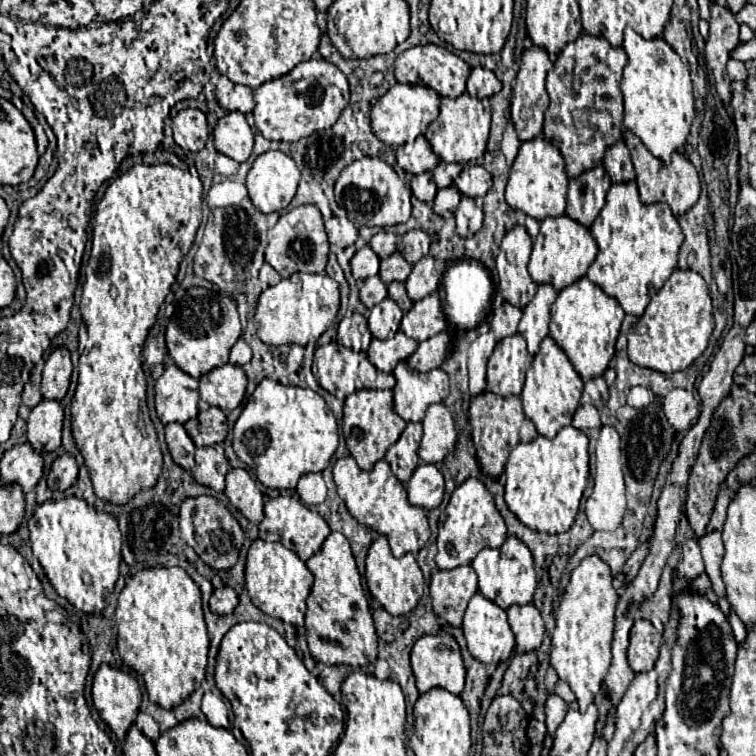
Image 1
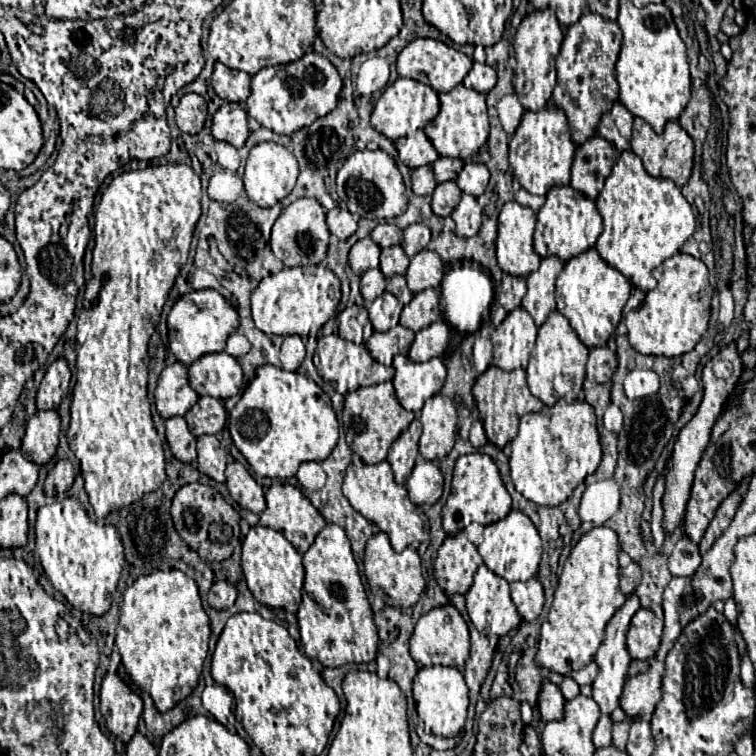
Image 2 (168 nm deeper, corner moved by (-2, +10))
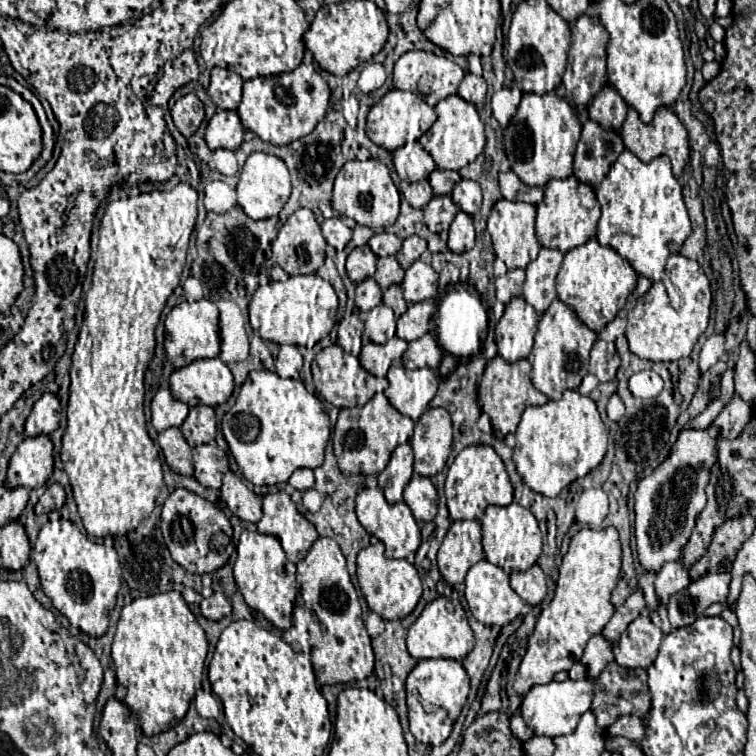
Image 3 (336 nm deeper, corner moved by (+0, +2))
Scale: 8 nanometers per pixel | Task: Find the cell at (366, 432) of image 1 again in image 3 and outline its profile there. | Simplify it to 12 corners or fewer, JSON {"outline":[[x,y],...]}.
{"outline":[[382,392],[342,408],[332,438],[342,474],[380,474],[414,422]]}

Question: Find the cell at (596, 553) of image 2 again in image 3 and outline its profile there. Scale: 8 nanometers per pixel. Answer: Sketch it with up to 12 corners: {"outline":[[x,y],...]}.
{"outline":[[614,528],[580,530],[516,674],[526,694],[582,658],[614,614]]}

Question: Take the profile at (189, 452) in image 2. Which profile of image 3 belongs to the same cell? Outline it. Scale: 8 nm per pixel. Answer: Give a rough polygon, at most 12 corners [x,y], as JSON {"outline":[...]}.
{"outline":[[180,428],[160,432],[168,466],[192,476],[192,450]]}

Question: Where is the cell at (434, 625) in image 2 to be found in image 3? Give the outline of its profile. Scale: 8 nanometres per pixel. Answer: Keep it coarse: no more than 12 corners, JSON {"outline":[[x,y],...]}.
{"outline":[[456,592],[430,602],[406,642],[416,662],[464,660],[474,636]]}

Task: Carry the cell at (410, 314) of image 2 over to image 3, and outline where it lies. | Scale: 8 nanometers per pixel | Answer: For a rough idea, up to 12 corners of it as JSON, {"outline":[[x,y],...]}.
{"outline":[[436,302],[410,304],[396,336],[418,340],[432,330]]}

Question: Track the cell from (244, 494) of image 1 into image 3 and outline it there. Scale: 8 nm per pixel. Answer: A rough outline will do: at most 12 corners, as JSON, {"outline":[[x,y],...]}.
{"outline":[[234,472],[222,478],[222,500],[244,522],[260,522],[262,498]]}

